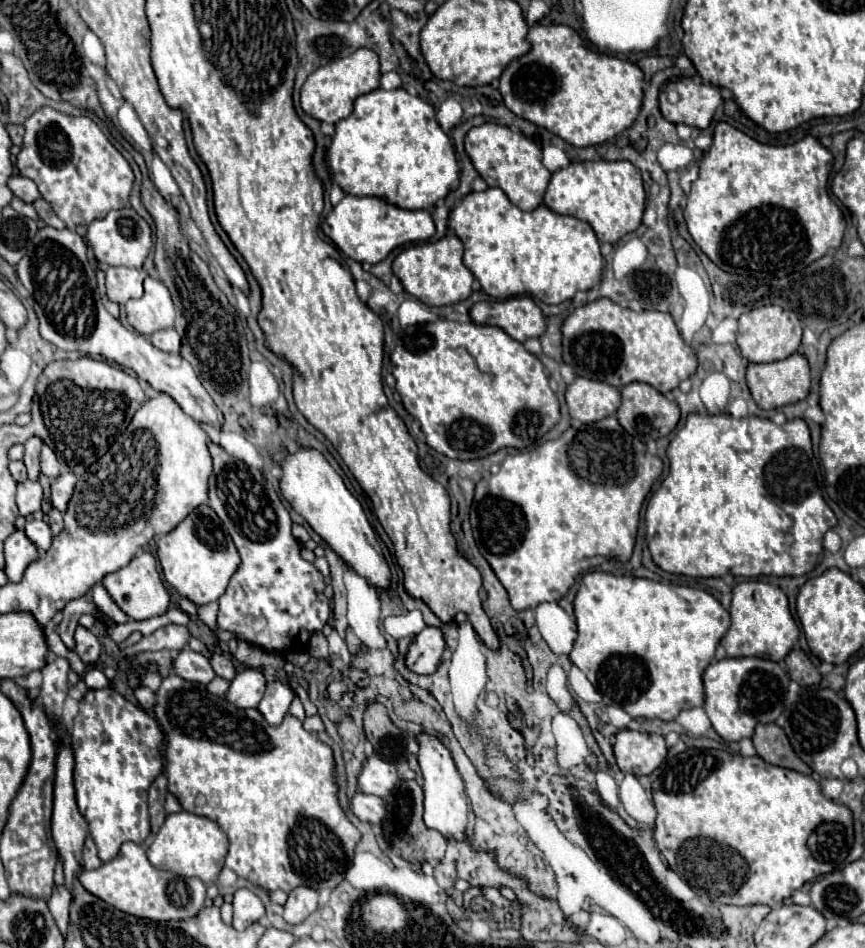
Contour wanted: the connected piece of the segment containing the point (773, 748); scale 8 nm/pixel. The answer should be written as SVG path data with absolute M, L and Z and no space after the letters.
M775 723L769 725L757 725L757 731L753 735L753 745L757 749L757 755L763 757L771 765L787 767L805 775L811 775L809 765L805 765L793 751L787 735L783 729Z

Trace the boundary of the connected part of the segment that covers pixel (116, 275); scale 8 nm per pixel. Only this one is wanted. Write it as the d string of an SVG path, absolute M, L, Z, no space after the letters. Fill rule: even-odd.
M107 267L105 285L107 297L119 305L143 295L143 275L133 267Z

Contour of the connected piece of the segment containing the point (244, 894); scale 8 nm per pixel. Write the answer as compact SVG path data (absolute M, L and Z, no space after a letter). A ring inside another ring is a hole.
M239 889L235 891L235 899L233 899L233 927L237 931L247 929L249 925L253 925L255 921L259 921L265 915L265 907L261 903L261 899L251 893L249 889Z

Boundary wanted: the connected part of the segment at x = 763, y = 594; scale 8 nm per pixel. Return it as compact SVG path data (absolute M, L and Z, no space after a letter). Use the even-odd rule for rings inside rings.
M743 581L733 589L731 601L731 627L721 639L729 657L763 657L771 661L783 661L795 641L799 639L799 627L789 611L787 595L763 581Z

